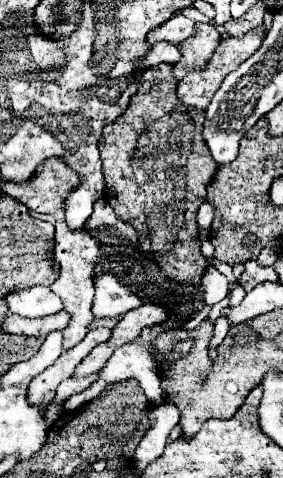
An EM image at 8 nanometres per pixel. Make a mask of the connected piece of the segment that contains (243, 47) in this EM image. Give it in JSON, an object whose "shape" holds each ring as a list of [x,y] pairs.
{"shape":[[[259,26],[259,28],[253,28],[251,32],[247,32],[241,40],[237,40],[237,46],[233,44],[233,38],[225,38],[225,40],[217,46],[217,50],[215,50],[213,58],[209,60],[209,64],[205,66],[205,70],[191,70],[191,72],[179,82],[179,88],[177,88],[177,96],[179,96],[179,100],[181,100],[183,104],[187,104],[187,106],[205,110],[205,108],[209,106],[213,94],[217,92],[217,88],[221,86],[221,82],[225,80],[225,76],[227,76],[229,72],[237,70],[237,68],[241,66],[241,62],[247,60],[247,58],[257,50],[257,46],[261,44],[263,36],[265,36],[265,28]]]}

